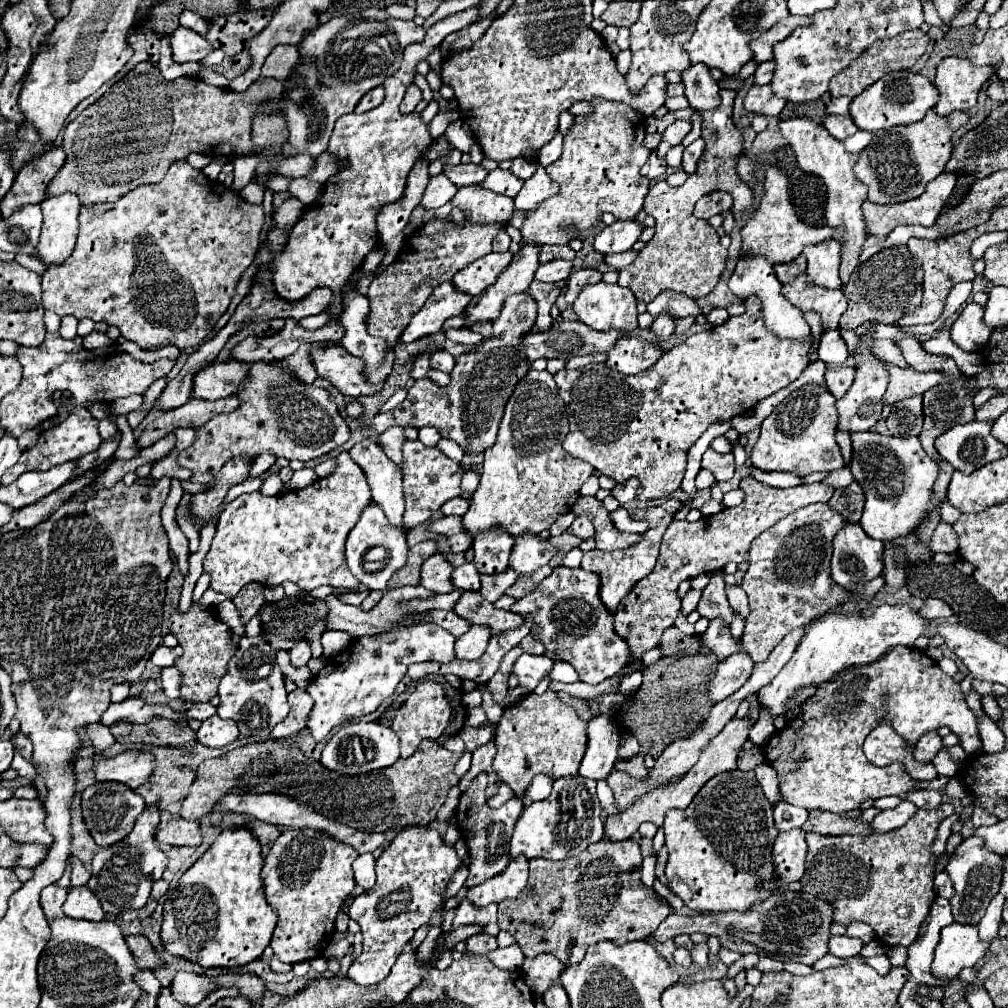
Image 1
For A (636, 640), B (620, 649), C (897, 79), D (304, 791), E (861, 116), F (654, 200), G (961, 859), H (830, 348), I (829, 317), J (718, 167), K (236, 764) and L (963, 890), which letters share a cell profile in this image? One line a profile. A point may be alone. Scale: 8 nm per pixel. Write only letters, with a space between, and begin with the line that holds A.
A
B
C E
D K
F J
G L
H
I

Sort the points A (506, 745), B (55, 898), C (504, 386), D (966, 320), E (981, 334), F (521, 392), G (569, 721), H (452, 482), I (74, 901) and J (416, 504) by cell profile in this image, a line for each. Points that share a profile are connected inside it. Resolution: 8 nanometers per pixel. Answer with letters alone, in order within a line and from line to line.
A G
B
C
D E
F
H J
I

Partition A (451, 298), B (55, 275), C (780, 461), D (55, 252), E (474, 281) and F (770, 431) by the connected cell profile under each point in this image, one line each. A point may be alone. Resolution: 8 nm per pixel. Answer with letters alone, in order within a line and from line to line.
A
B
C F
D
E

